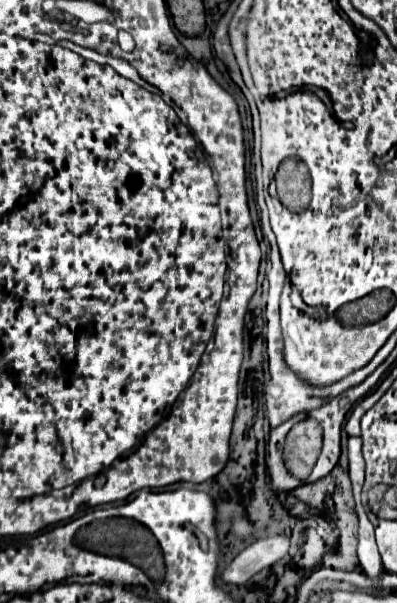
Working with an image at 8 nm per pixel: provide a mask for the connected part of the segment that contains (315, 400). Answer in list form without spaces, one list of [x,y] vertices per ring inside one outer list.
[[[263,202],[259,205],[262,205],[259,206],[261,207],[261,230],[263,236],[270,244],[269,258],[272,260],[272,268],[270,268],[270,271],[267,274],[270,287],[266,305],[266,342],[270,380],[268,380],[268,384],[266,384],[263,391],[263,398],[266,406],[266,417],[268,420],[270,420],[270,426],[272,426],[272,428],[276,428],[278,424],[284,424],[286,420],[290,420],[290,418],[292,418],[292,416],[296,416],[296,414],[308,414],[308,412],[312,412],[314,408],[320,408],[322,404],[326,404],[326,402],[328,402],[328,400],[332,400],[334,396],[338,396],[338,394],[346,392],[350,386],[358,386],[358,384],[360,384],[360,382],[362,382],[366,376],[370,376],[370,372],[374,372],[374,368],[378,366],[378,360],[372,360],[372,362],[370,362],[368,366],[364,366],[362,370],[358,370],[358,372],[354,372],[354,374],[346,376],[344,380],[340,380],[340,382],[336,382],[336,384],[332,384],[332,386],[326,386],[326,388],[314,388],[314,386],[310,388],[310,386],[308,386],[308,384],[304,384],[304,382],[302,382],[298,376],[294,376],[292,372],[288,372],[288,368],[284,368],[284,354],[282,354],[284,344],[282,344],[282,332],[280,332],[280,312],[278,312],[278,300],[280,300],[282,286],[284,286],[284,280],[286,280],[286,272],[284,272],[284,268],[282,268],[282,260],[275,234],[273,233],[270,225],[268,210],[267,208],[264,208],[266,206]]]

